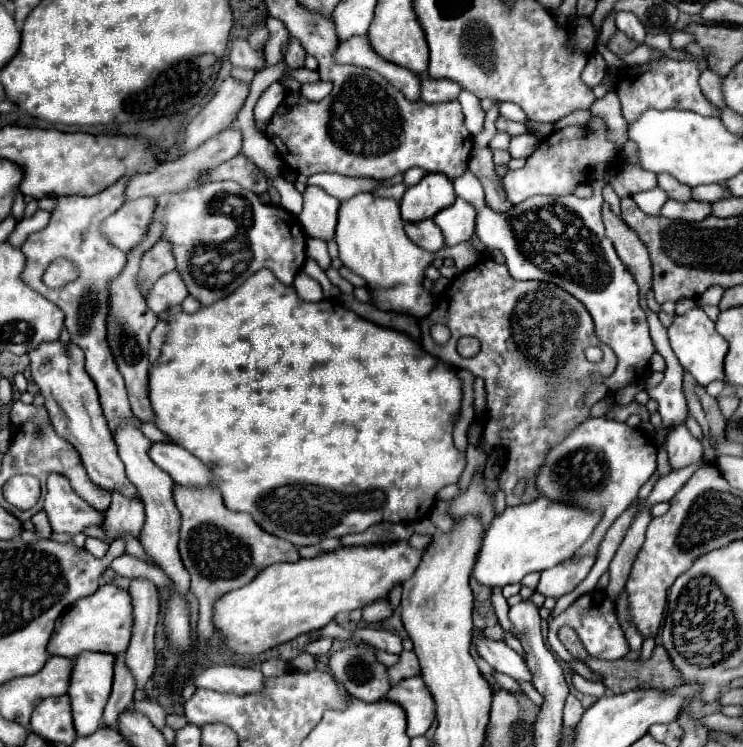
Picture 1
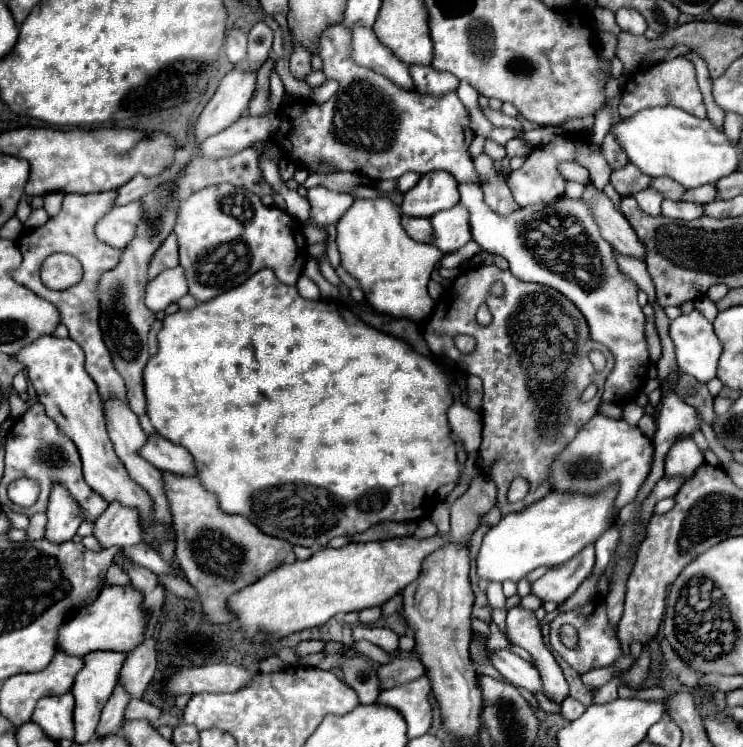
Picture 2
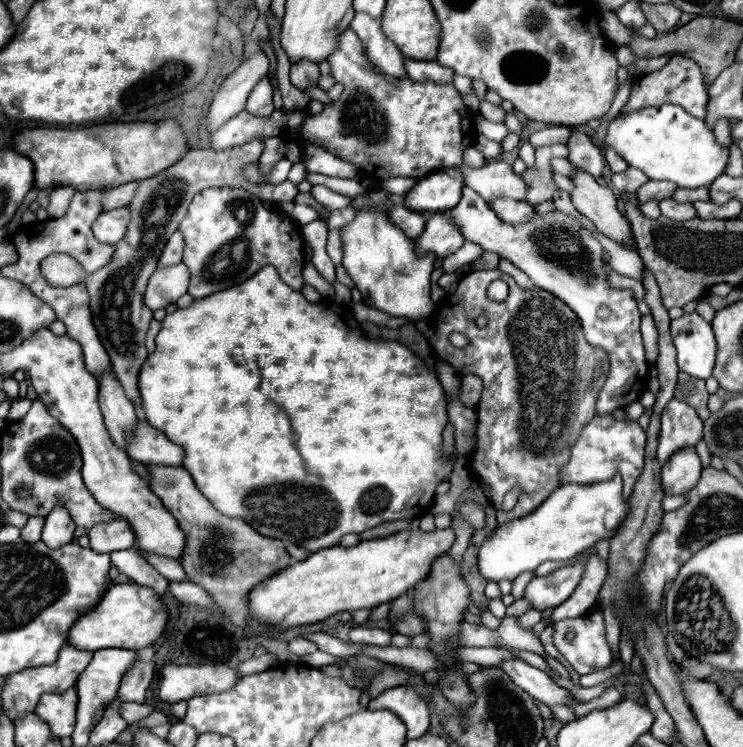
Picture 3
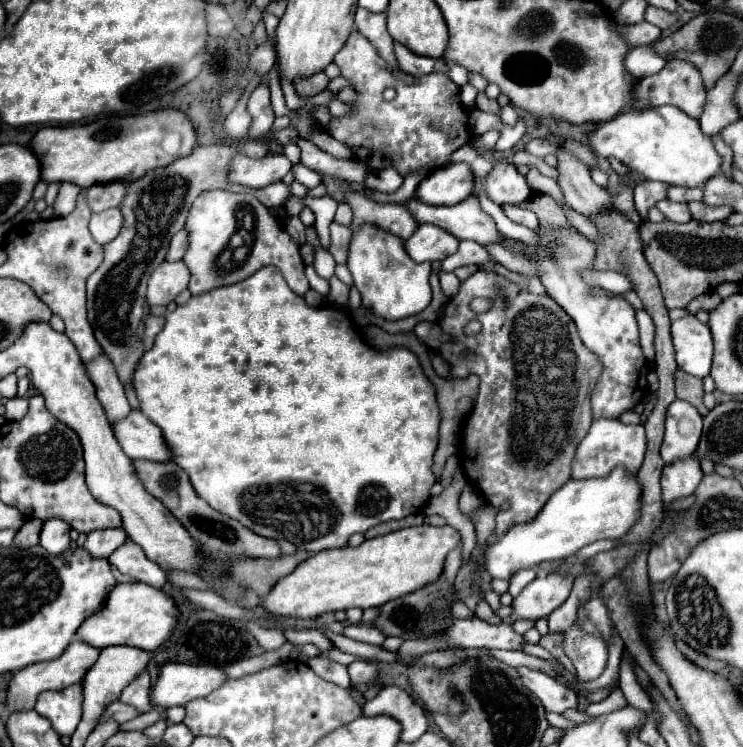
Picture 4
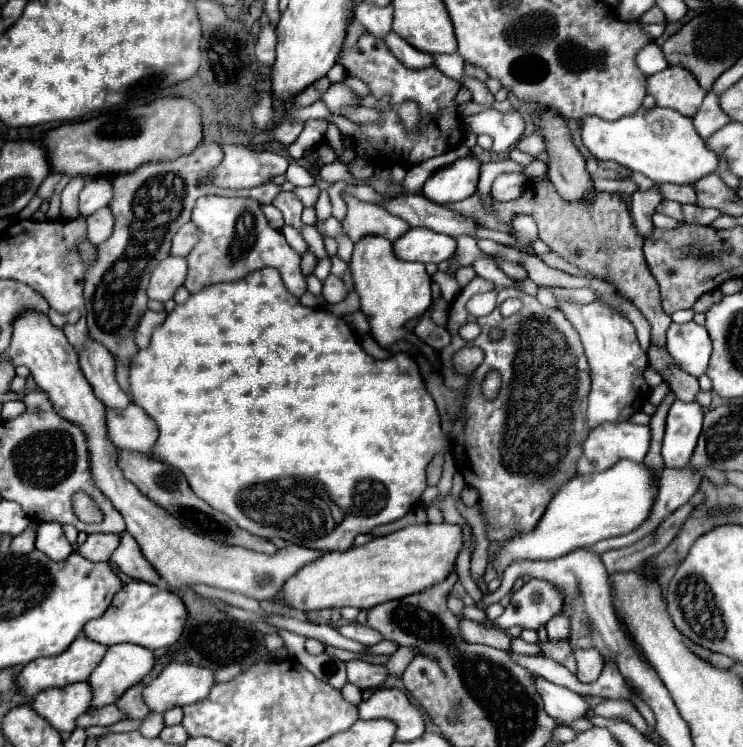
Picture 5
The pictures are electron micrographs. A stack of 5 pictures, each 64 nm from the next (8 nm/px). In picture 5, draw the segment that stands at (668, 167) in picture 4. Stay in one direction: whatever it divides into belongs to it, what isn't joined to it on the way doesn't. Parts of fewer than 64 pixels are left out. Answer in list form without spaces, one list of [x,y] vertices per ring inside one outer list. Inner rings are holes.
[[[640,108],[614,122],[588,116],[582,120],[582,142],[598,160],[614,160],[634,172],[642,172],[656,184],[670,182],[692,186],[702,176],[712,174],[718,166],[718,156],[700,138],[692,118],[682,116],[672,108]]]

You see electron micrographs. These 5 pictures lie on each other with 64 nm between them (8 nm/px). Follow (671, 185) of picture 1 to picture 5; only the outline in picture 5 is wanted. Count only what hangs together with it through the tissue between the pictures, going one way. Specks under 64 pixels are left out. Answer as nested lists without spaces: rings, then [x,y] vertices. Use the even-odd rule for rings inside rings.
[[[652,186],[650,190],[636,190],[632,194],[632,220],[642,236],[648,236],[652,232],[652,212],[662,202],[658,186]]]

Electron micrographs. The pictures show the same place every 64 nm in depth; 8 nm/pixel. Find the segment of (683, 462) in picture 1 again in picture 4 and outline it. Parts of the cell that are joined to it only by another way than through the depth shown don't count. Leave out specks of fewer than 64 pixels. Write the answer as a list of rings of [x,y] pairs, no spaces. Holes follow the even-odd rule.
[[[694,454],[688,458],[682,458],[682,460],[674,460],[672,464],[666,464],[664,472],[662,472],[662,482],[660,482],[664,506],[670,500],[694,494],[702,476],[704,474],[700,470],[700,460]]]

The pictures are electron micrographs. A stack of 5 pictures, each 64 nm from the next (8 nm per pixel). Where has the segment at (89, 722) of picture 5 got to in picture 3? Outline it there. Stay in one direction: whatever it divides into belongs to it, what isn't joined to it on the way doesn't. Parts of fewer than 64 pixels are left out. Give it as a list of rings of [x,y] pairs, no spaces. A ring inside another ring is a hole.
[[[124,702],[124,704],[122,704],[122,710],[120,710],[122,718],[124,718],[128,724],[140,722],[142,718],[150,716],[152,712],[154,712],[152,706],[148,706],[148,704],[136,704],[136,702]]]

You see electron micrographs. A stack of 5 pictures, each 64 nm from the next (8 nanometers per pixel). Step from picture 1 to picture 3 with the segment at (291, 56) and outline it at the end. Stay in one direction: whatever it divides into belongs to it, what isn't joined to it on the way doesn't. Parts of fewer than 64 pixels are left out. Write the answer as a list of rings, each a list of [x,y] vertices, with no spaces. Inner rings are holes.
[[[302,58],[302,60],[296,60],[290,68],[290,80],[296,88],[306,88],[306,86],[314,86],[316,80],[320,76],[320,70],[314,62]]]

